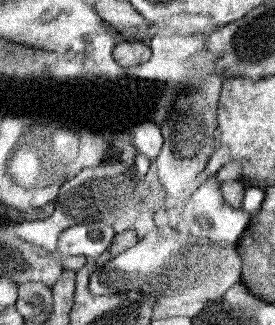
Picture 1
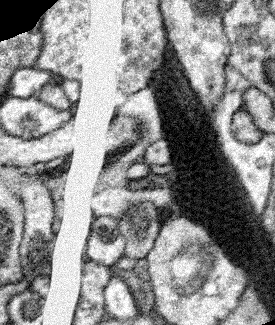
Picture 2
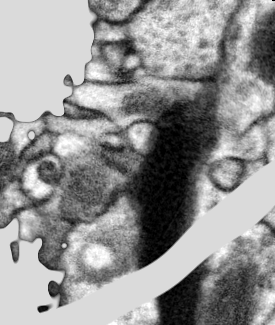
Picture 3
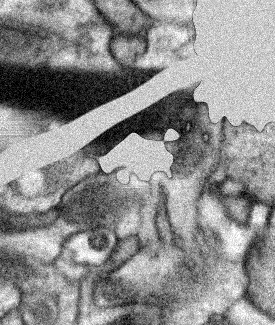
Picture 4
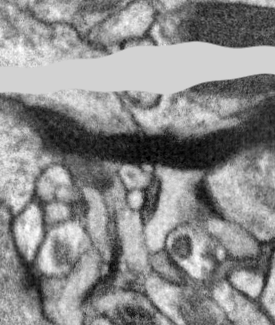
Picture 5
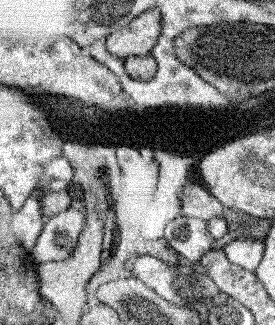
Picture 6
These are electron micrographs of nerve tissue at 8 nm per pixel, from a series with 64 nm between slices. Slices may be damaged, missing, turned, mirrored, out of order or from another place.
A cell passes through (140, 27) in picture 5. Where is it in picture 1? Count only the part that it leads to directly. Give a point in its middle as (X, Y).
(113, 10)

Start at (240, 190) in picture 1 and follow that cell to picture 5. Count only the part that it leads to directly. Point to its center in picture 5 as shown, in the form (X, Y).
(56, 213)

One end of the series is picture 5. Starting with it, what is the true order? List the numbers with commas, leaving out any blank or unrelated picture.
5, 6, 2, 3, 4, 1

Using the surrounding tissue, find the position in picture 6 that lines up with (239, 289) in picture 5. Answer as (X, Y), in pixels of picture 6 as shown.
(237, 263)

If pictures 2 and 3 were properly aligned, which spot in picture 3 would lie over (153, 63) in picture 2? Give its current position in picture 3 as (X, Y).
(191, 69)

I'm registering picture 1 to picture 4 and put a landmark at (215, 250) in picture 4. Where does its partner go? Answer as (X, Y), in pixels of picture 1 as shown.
(210, 239)

